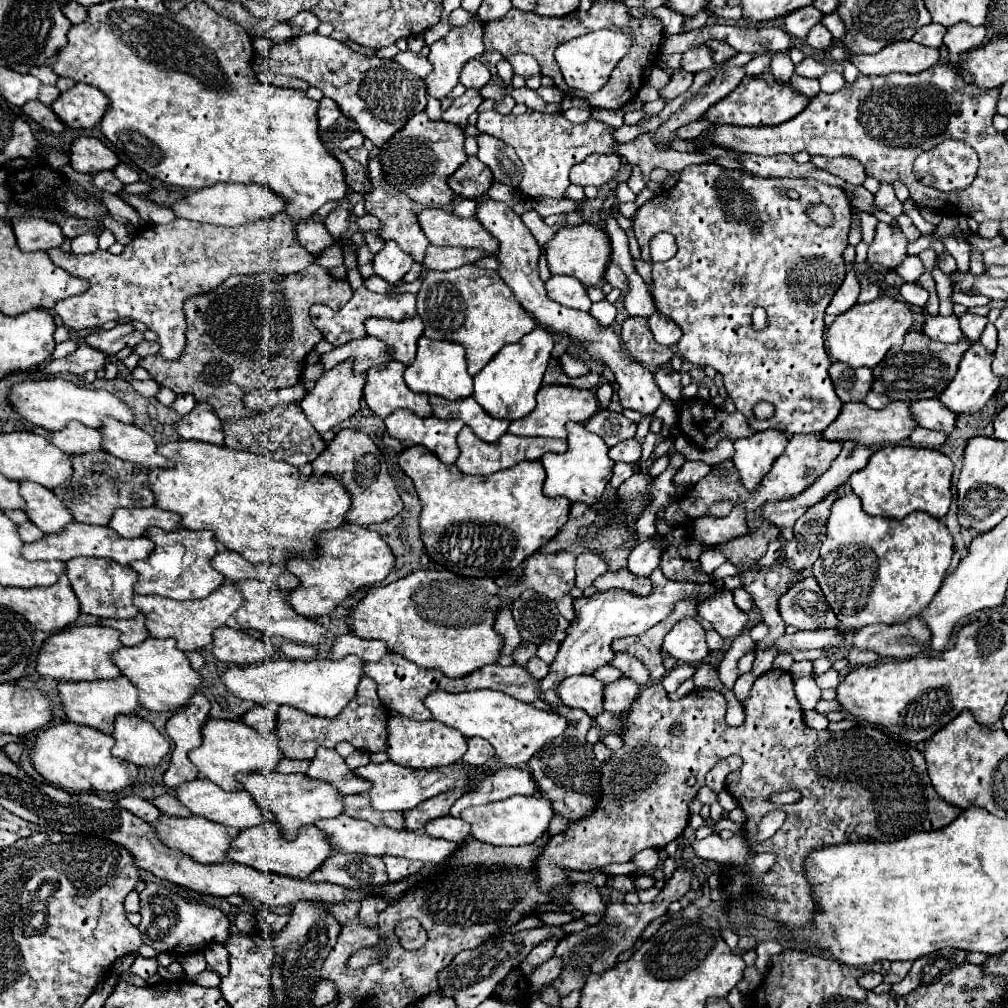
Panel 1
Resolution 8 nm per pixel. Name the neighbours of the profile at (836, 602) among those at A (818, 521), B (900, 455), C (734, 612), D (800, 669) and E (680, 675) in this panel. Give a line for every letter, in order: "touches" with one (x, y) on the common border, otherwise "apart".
A: touches (825, 532)
B: touches (890, 518)
C: apart
D: apart
E: apart

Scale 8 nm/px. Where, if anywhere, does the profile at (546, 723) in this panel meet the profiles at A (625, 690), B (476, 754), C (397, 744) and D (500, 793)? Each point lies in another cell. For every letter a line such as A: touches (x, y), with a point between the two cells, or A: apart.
A: apart
B: touches (487, 741)
C: touches (450, 726)
D: touches (516, 766)

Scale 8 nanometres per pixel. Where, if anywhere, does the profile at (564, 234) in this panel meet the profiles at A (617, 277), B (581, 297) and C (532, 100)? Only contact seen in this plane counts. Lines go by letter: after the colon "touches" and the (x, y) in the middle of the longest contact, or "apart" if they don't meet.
A: touches (606, 271)
B: touches (573, 277)
C: apart

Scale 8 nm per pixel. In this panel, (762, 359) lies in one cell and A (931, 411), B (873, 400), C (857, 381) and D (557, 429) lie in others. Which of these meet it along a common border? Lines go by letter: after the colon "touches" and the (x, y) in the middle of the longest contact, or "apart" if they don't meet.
A: apart
B: apart
C: touches (833, 383)
D: apart

